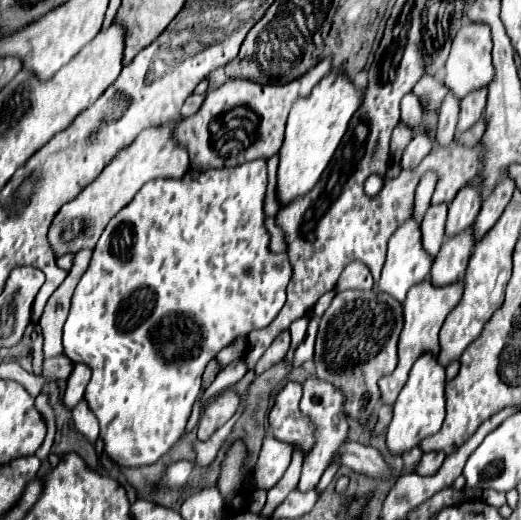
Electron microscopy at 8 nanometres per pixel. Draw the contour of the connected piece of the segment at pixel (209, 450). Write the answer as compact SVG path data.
M236 414L230 422L226 422L222 428L218 428L206 442L196 442L196 460L198 460L202 466L208 466L208 464L214 460L218 448L222 446L222 442L224 442L224 440L228 438L228 434L232 432L234 420L238 420L238 414Z

